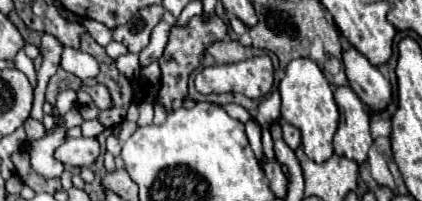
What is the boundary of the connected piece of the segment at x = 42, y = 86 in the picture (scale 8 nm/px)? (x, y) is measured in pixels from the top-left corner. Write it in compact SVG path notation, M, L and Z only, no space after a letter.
M44 34L42 36L42 42L40 42L42 50L44 50L44 62L40 66L40 70L36 72L36 88L34 88L34 106L32 106L32 112L30 112L30 118L32 120L38 120L42 122L44 118L44 112L42 112L42 104L44 104L44 90L46 90L46 84L50 80L50 76L56 72L56 68L60 66L60 54L62 54L62 46L56 42L56 38L52 38L50 34Z

